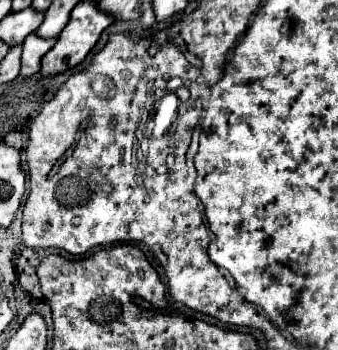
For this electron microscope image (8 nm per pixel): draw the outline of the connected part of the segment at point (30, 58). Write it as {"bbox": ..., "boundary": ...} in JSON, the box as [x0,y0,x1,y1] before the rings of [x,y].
{"bbox":[20,34,56,78],"boundary":[[[30,34],[24,44],[22,44],[22,68],[20,76],[30,78],[40,70],[40,60],[42,56],[56,44],[56,40],[44,40],[34,34]]]}

